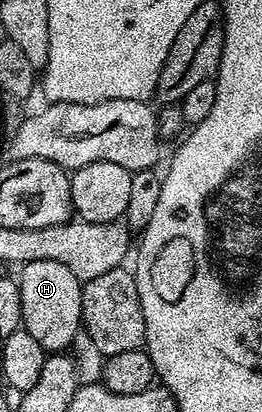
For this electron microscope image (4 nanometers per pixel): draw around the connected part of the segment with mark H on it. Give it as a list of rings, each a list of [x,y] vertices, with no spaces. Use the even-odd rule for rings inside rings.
[[[38,260],[22,265],[21,274],[18,273],[19,289],[21,290],[21,314],[23,315],[22,331],[33,334],[37,342],[48,354],[63,354],[68,351],[67,347],[75,340],[75,335],[80,335],[83,323],[83,311],[81,310],[81,294],[83,284],[61,262],[52,260]]]

